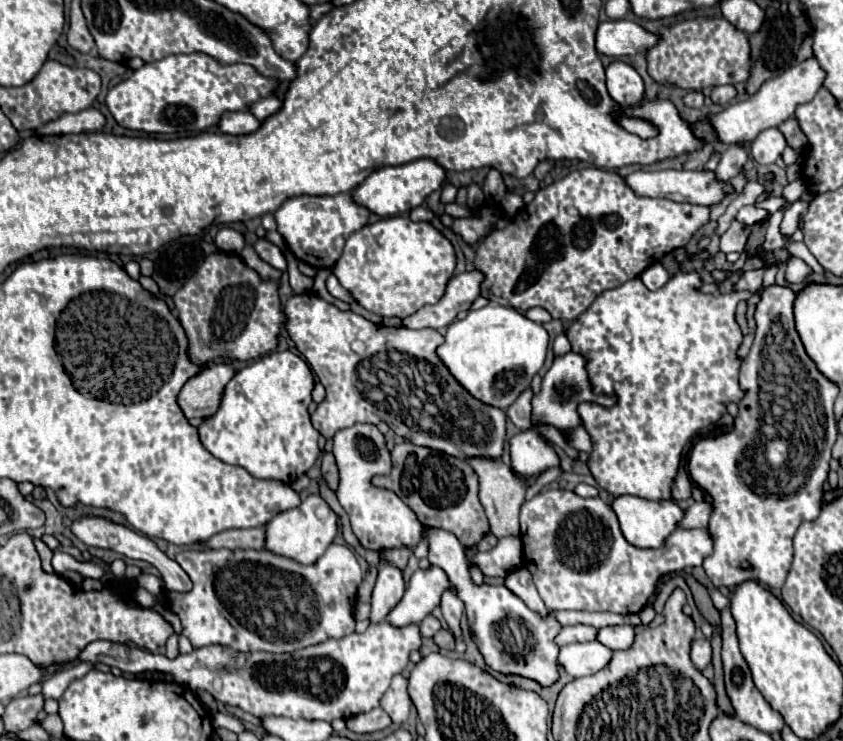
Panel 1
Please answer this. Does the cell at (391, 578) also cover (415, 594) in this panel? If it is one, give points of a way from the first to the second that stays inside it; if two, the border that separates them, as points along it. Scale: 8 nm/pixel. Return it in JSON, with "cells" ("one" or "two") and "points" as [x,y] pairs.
{"cells":"two","points":[[386,621],[389,612],[403,598],[407,580]]}

